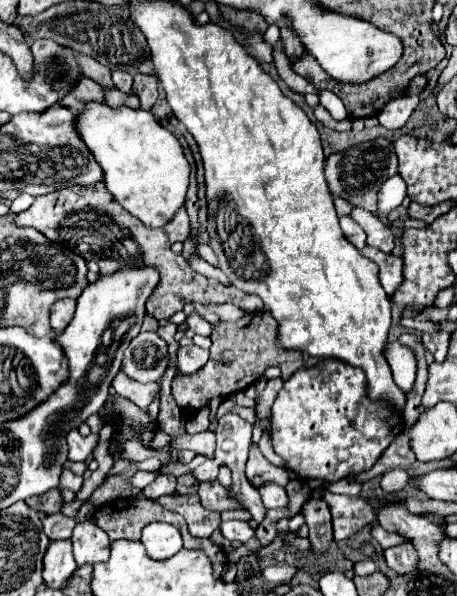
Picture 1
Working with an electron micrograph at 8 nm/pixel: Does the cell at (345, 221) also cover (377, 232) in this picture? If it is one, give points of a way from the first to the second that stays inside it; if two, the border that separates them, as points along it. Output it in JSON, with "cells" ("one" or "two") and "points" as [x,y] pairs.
{"cells":"two","points":[[350,216],[350,218],[352,218],[352,220],[355,220],[362,227],[362,230],[364,230],[364,232],[366,233],[367,243]]}

